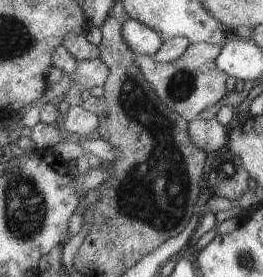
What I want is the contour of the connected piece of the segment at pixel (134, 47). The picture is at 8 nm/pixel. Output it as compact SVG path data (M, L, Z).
M129 17L121 26L121 35L132 52L146 56L153 55L163 42L162 37L155 30Z

